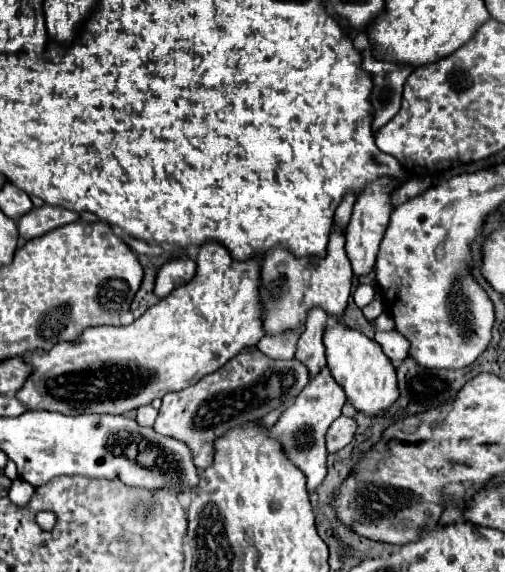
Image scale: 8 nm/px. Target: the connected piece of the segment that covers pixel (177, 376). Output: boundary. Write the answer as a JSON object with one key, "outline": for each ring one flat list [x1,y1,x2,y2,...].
{"outline":[[206,242,200,248,196,264,198,270,194,280,150,306,132,324,86,328,74,342,58,344,50,352,30,350,22,354,22,360,32,366,32,374,16,392,16,398,30,410,50,410,68,416,102,412,124,414,150,404,154,398,162,398,168,392,196,384,202,376,222,368,244,348,256,346,264,336,262,320,258,320,258,260,238,264,238,260,228,256,226,248]]}

